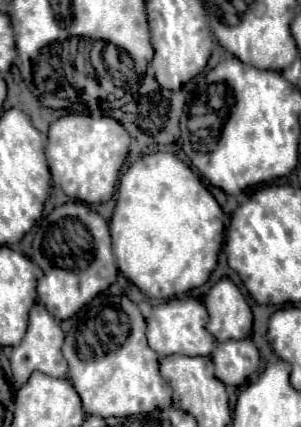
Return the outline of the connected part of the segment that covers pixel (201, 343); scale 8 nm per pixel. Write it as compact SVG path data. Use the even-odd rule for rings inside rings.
M177 297L151 307L147 315L147 341L159 355L209 355L215 347L213 335L207 331L207 309L193 297Z

